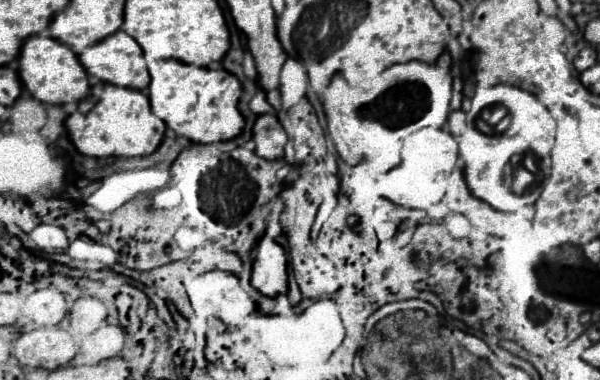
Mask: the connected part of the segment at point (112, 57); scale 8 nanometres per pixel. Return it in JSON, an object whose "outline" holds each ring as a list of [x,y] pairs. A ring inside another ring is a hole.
{"outline":[[[117,30],[115,34],[107,36],[99,44],[93,44],[91,48],[87,48],[79,56],[79,60],[85,66],[89,78],[95,78],[95,80],[103,80],[103,82],[111,82],[115,86],[127,86],[127,88],[135,88],[135,90],[145,90],[151,82],[141,46],[123,30]]]}

